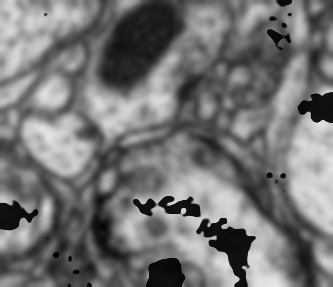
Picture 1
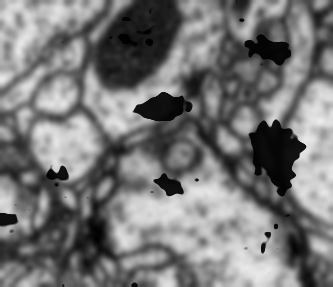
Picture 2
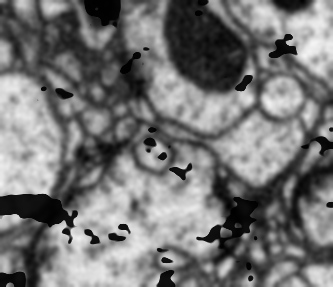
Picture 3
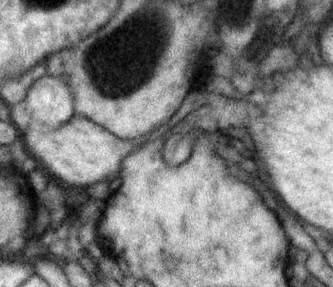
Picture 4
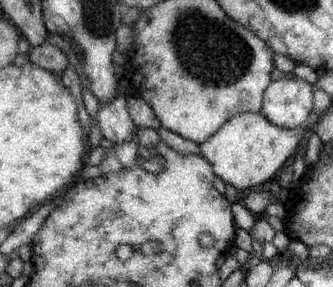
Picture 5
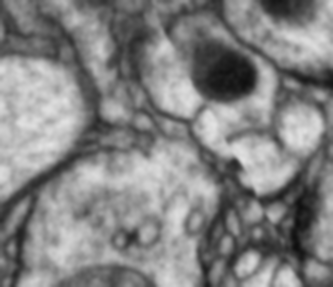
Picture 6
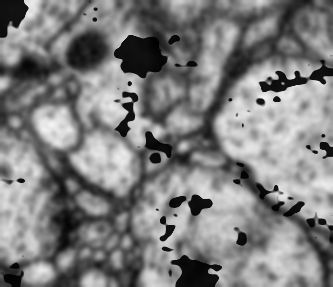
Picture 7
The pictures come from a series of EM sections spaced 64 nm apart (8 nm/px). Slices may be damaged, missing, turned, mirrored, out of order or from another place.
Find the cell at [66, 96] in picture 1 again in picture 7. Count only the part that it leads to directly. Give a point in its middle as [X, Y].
[54, 123]

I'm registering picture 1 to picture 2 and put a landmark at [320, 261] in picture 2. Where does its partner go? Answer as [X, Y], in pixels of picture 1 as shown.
[328, 277]

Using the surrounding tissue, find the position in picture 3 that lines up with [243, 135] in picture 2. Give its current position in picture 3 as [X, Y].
[89, 133]

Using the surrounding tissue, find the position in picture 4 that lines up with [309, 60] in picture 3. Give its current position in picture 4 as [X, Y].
[26, 59]

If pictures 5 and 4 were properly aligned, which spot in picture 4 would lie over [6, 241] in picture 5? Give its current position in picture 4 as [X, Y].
[314, 243]

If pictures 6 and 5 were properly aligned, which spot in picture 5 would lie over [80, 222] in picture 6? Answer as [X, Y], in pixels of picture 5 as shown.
[87, 235]

